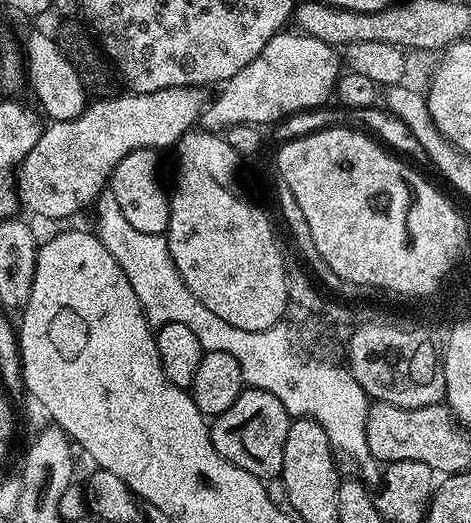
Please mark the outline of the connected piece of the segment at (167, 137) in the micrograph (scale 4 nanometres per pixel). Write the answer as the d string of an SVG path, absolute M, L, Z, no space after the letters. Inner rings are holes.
M168 87L164 91L151 93L123 92L123 97L111 95L94 99L86 106L86 110L76 119L63 121L51 120L43 128L40 139L36 139L36 147L28 151L22 164L16 170L16 188L18 199L23 210L35 213L38 217L47 217L50 221L58 221L61 217L70 217L81 209L86 209L107 188L110 176L114 174L116 163L137 149L163 151L177 146L184 134L191 132L199 124L208 97L198 87Z

